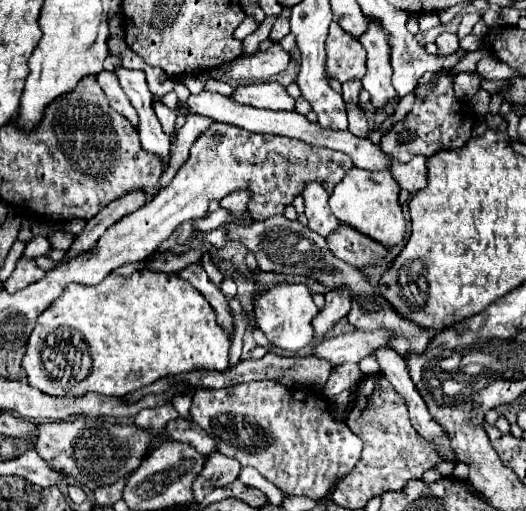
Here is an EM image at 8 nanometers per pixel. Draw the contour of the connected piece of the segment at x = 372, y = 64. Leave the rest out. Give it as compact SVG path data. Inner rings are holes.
M368 18L368 30L360 36L360 42L368 52L368 72L362 78L362 86L370 92L372 104L376 108L382 108L390 98L396 96L396 90L392 86L388 32L378 20Z

